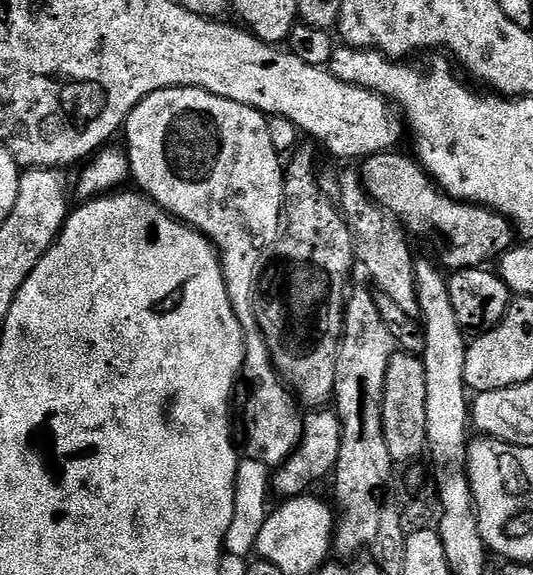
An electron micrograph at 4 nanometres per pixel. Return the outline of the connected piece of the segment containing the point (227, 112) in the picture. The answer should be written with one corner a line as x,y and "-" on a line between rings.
173,86
160,92
152,92
144,100
140,100
140,104
136,104
136,108
132,108
132,112
126,118
124,127
124,135
126,134
124,149
130,160
130,174
133,185
138,185
135,187
145,194
147,198
151,198
160,209
165,210
166,213
177,218
178,221
185,222
192,229
199,230
212,243
215,250
218,251
218,258
222,262
222,271
224,272
224,284
228,288
228,296
232,300
232,308
236,312
236,320
240,320
242,331
246,337
246,359
242,368
244,378
250,381
250,419
246,422
246,430
250,433
250,443
247,444
245,453
251,458
260,460
265,466
277,468
283,466
292,457
295,448
298,447
298,442
302,439
304,414
303,411
298,411
300,402
293,389
287,385
282,375
279,374
278,369
274,366
274,361
270,359
268,344
260,332
258,321
254,315
254,296
258,289
258,279
262,277
264,267
267,265
272,251
277,247
278,239
284,230
284,162
276,152
276,148
272,148
272,135
268,132
269,123
270,118
267,115
261,114
260,111
251,106
236,104
236,100
228,100
224,96
216,96
212,92
201,90
195,86

